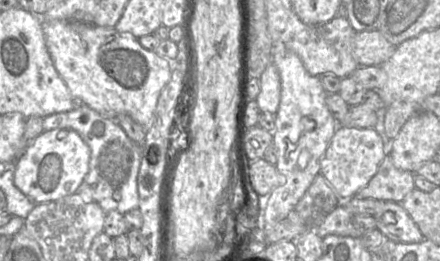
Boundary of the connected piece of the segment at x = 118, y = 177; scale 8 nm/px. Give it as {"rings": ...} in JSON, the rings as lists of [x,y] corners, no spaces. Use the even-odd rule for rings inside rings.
{"rings":[[[79,104],[72,111],[43,118],[43,130],[53,129],[76,131],[90,148],[89,171],[77,190],[85,201],[98,203],[105,213],[118,211],[126,214],[139,207],[138,174],[142,147],[132,141],[115,120],[104,118],[87,105]]]}

